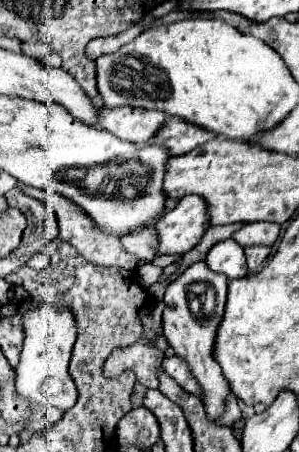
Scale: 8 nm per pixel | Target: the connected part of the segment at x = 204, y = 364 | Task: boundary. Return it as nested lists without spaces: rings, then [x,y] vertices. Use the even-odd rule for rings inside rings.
[[[193,263],[183,275],[169,283],[163,303],[163,335],[167,337],[169,345],[175,353],[187,359],[193,375],[205,389],[205,411],[207,417],[213,421],[223,413],[225,397],[229,395],[229,385],[225,385],[225,377],[221,367],[213,359],[213,335],[217,333],[217,325],[221,323],[223,311],[227,301],[227,277],[219,273],[209,273],[205,263]]]

